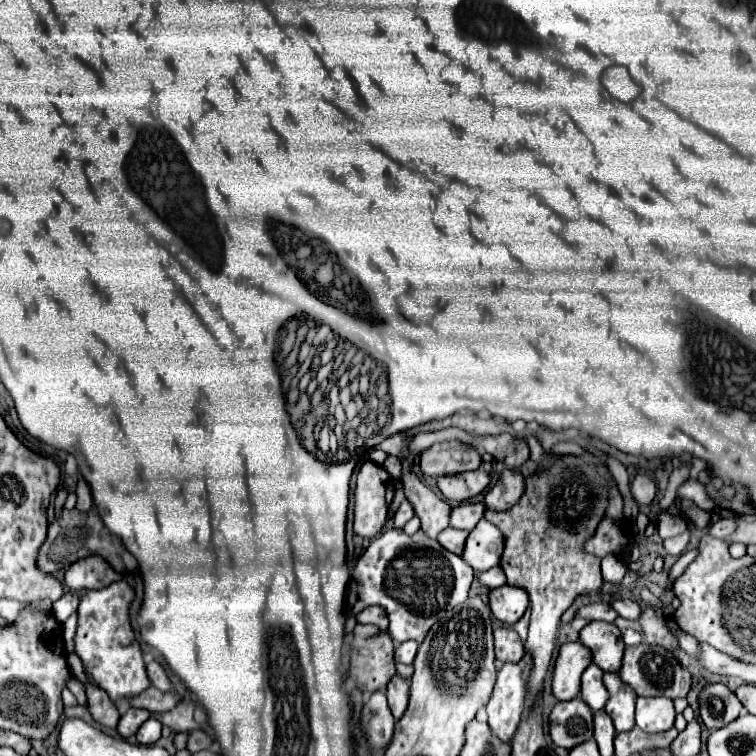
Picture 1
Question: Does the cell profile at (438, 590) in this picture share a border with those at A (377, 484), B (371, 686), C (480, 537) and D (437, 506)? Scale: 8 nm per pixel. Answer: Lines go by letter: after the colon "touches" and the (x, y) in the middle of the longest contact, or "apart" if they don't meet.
A: touches (376, 535)
B: touches (391, 638)
C: touches (468, 564)
D: touches (427, 534)

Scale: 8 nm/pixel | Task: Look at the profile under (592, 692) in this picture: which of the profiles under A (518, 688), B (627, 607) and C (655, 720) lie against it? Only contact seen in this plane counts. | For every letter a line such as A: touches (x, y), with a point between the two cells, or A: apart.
A: apart
B: apart
C: apart

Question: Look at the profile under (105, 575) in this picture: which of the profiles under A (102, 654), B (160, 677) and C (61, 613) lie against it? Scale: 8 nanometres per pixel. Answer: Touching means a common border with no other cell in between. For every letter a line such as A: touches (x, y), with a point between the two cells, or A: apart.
A: touches (103, 587)
B: apart
C: touches (73, 591)

